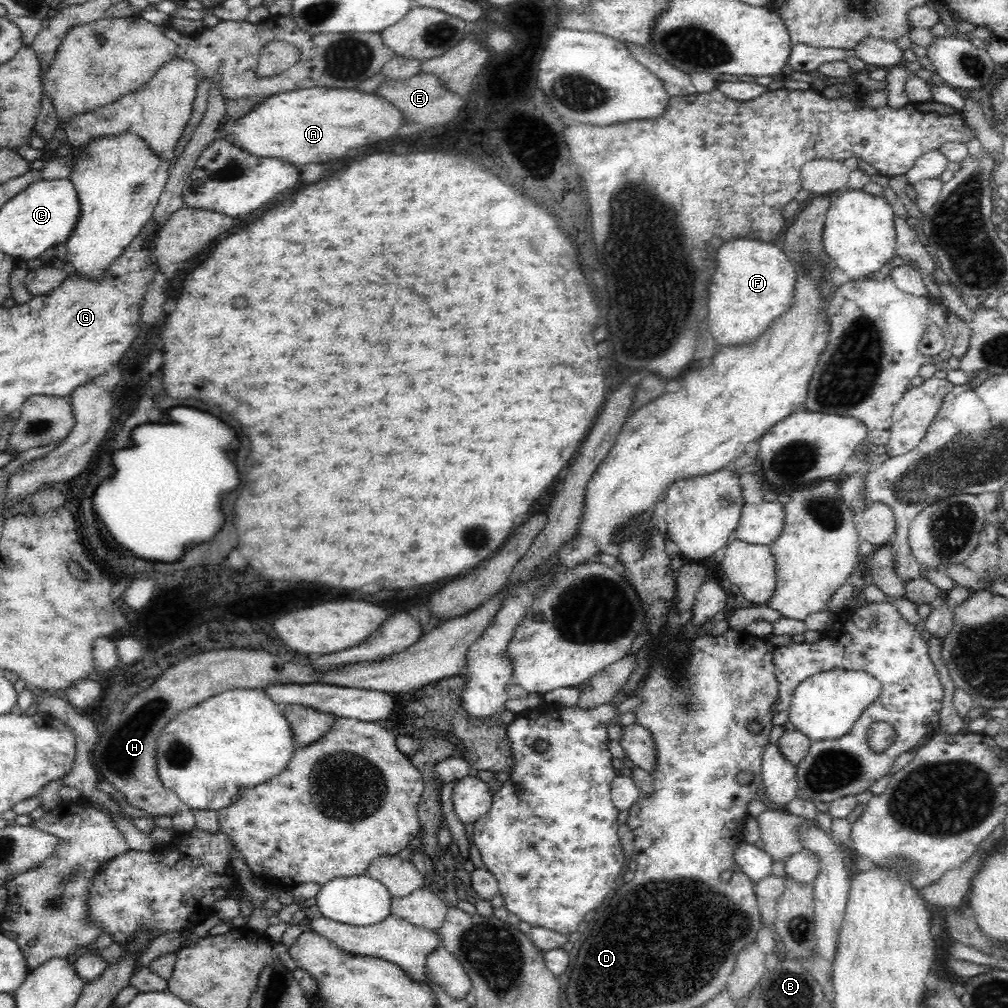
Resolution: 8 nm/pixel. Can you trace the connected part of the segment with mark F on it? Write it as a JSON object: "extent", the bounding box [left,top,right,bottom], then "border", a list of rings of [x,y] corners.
{"extent":[708,240,796,347],"border":[[[732,240],[718,250],[718,270],[710,286],[708,326],[719,347],[756,342],[768,326],[794,306],[796,267],[777,242]]]}

